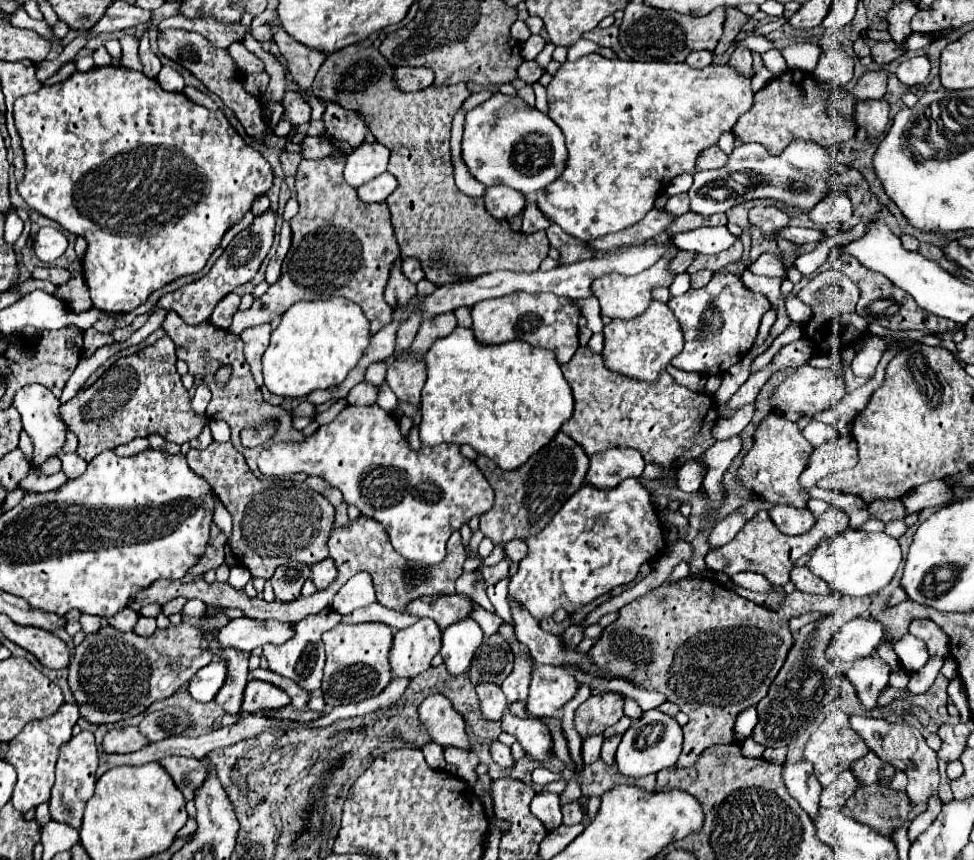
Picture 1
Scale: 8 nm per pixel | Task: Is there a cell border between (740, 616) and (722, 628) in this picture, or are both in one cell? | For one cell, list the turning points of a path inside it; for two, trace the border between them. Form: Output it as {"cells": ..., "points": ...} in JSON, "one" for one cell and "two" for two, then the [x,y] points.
{"cells":"one","points":[[730,622]]}

